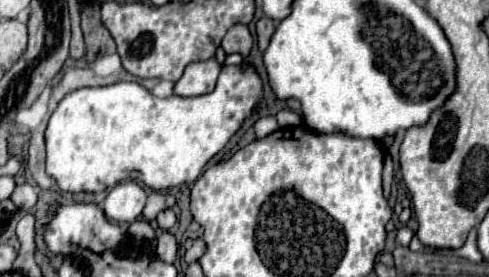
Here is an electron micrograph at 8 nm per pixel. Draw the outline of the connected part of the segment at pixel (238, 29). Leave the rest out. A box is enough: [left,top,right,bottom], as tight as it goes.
[221,25,253,59]

